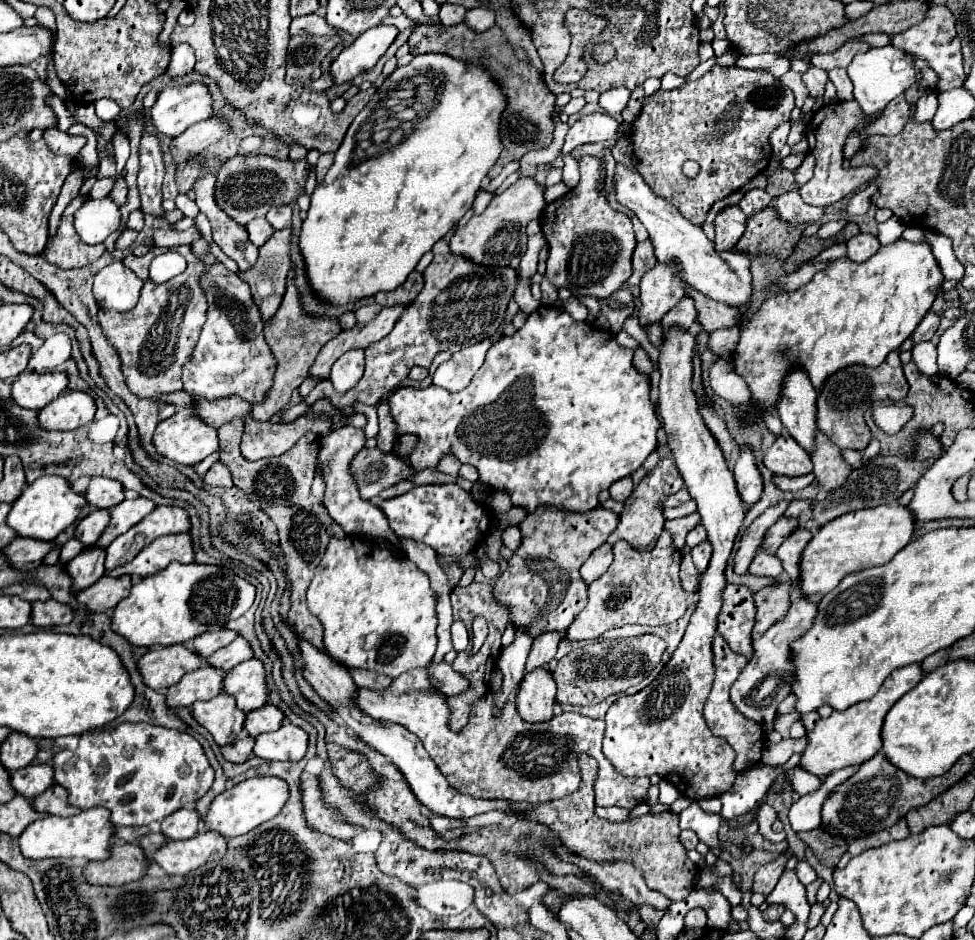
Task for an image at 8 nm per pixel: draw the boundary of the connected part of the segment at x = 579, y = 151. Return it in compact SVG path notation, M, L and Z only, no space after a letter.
M604 141L604 143L588 143L588 145L580 145L580 147L576 147L574 151L572 151L572 157L578 161L580 157L584 157L584 155L592 155L592 157L598 157L600 159L600 163L602 163L602 167L604 169L600 169L600 173L602 173L602 179L598 181L598 189L602 189L602 183L604 183L604 177L606 177L606 161L604 161L604 151L606 149L612 149L616 145L616 141Z

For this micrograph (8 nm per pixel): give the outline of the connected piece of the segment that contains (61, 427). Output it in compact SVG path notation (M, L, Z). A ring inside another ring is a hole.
M62 391L52 403L38 411L38 425L46 431L70 431L94 419L96 405L88 393Z

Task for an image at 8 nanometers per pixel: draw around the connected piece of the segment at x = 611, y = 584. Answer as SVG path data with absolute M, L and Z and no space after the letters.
M662 531L656 547L648 553L638 553L626 541L618 541L614 545L614 563L588 587L588 603L566 631L566 639L598 639L608 629L624 627L628 623L668 625L680 619L686 611L686 593L682 591L678 577L680 559L682 553L674 547L668 531Z

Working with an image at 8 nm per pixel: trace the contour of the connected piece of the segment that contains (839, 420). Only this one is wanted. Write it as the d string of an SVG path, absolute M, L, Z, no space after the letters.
M898 351L890 353L886 361L874 369L852 365L834 373L818 393L818 429L830 437L840 449L864 451L870 443L870 429L864 423L864 411L880 401L902 401L908 393L908 381L902 373Z

